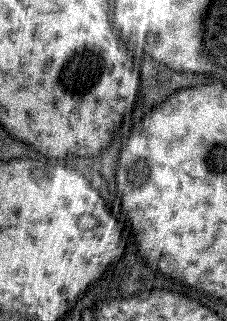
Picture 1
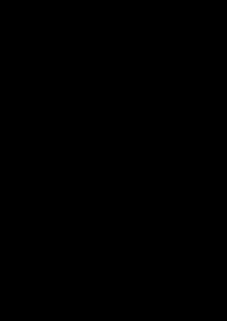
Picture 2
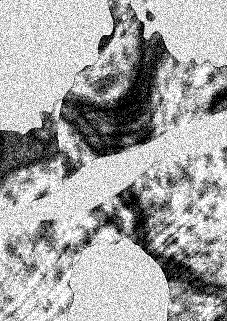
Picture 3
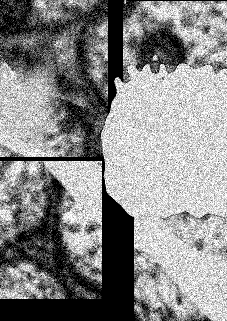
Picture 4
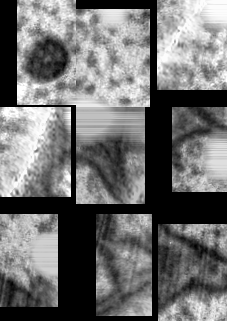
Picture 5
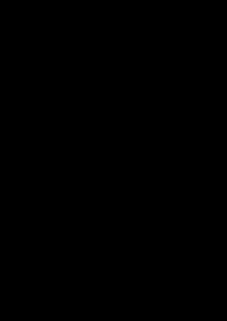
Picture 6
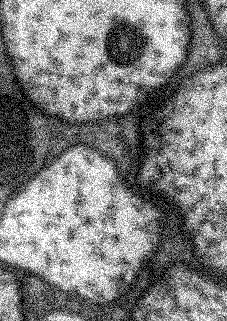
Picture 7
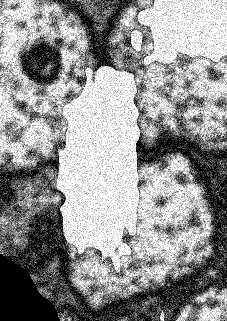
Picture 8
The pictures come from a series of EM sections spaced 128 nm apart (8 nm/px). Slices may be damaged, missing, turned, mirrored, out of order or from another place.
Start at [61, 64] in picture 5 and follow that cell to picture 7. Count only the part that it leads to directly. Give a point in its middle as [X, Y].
[92, 40]

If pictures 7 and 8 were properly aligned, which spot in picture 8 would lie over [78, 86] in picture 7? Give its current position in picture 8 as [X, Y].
[41, 133]

